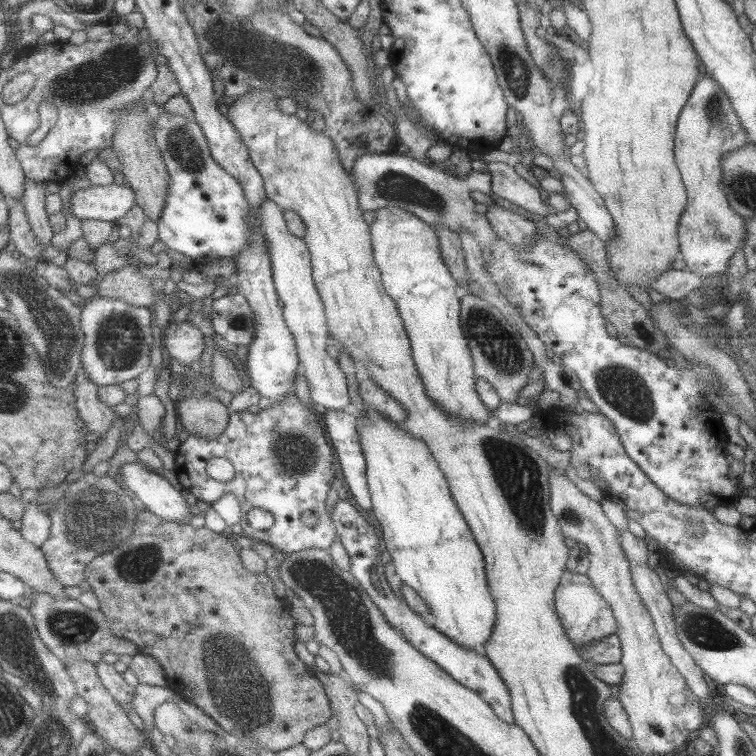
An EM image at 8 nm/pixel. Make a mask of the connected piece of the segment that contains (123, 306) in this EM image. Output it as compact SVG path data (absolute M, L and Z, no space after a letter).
M95 295L88 300L82 311L82 326L86 333L86 345L82 352L82 366L87 371L87 375L91 377L91 381L95 381L100 386L99 397L105 401L111 408L125 402L127 392L119 386L121 382L138 378L141 372L145 372L151 366L151 350L153 350L153 342L155 342L154 332L154 313L150 307L140 307L127 303L123 299L101 297Z

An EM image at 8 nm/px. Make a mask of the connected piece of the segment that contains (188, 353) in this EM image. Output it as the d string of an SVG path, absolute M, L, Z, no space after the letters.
M196 321L169 323L164 334L167 342L166 356L176 359L185 366L193 364L207 350L203 334Z

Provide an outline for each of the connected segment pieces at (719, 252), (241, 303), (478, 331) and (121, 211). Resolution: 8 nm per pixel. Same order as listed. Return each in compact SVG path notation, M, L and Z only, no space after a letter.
M702 71L679 112L673 156L687 194L687 204L677 223L679 258L685 261L685 268L703 279L722 276L729 258L743 246L745 219L729 207L721 191L719 162L748 142L727 95Z
M241 292L213 300L210 316L216 332L236 346L249 347L257 336L255 309Z
M460 293L459 300L459 318L471 356L474 357L475 378L489 382L500 402L513 404L517 392L526 385L527 374L534 366L532 348L494 305L487 304L473 294Z
M127 183L117 185L93 186L87 189L79 189L71 196L68 213L75 213L79 219L89 220L106 220L106 221L122 221L125 214L136 204L136 192L134 188Z

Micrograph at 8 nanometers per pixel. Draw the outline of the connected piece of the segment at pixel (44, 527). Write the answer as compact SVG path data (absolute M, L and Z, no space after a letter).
M25 489L22 501L28 506L26 516L22 519L22 536L32 544L41 547L52 532L52 521L47 511L35 504L39 496L37 489Z

